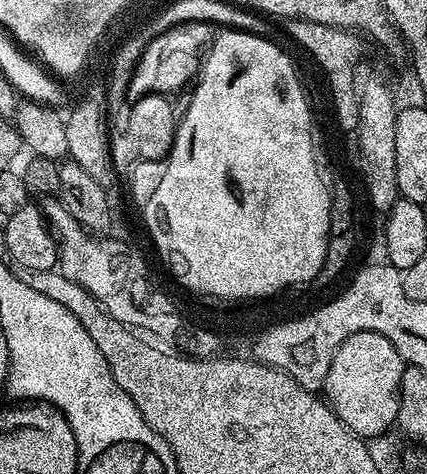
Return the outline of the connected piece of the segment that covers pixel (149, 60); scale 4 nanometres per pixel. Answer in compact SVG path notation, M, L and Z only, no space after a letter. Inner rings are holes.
M192 22L157 36L144 49L136 65L126 100L132 103L149 94L171 95L171 92L183 85L188 86L200 70L204 49L210 44L212 37L213 29L208 22Z

